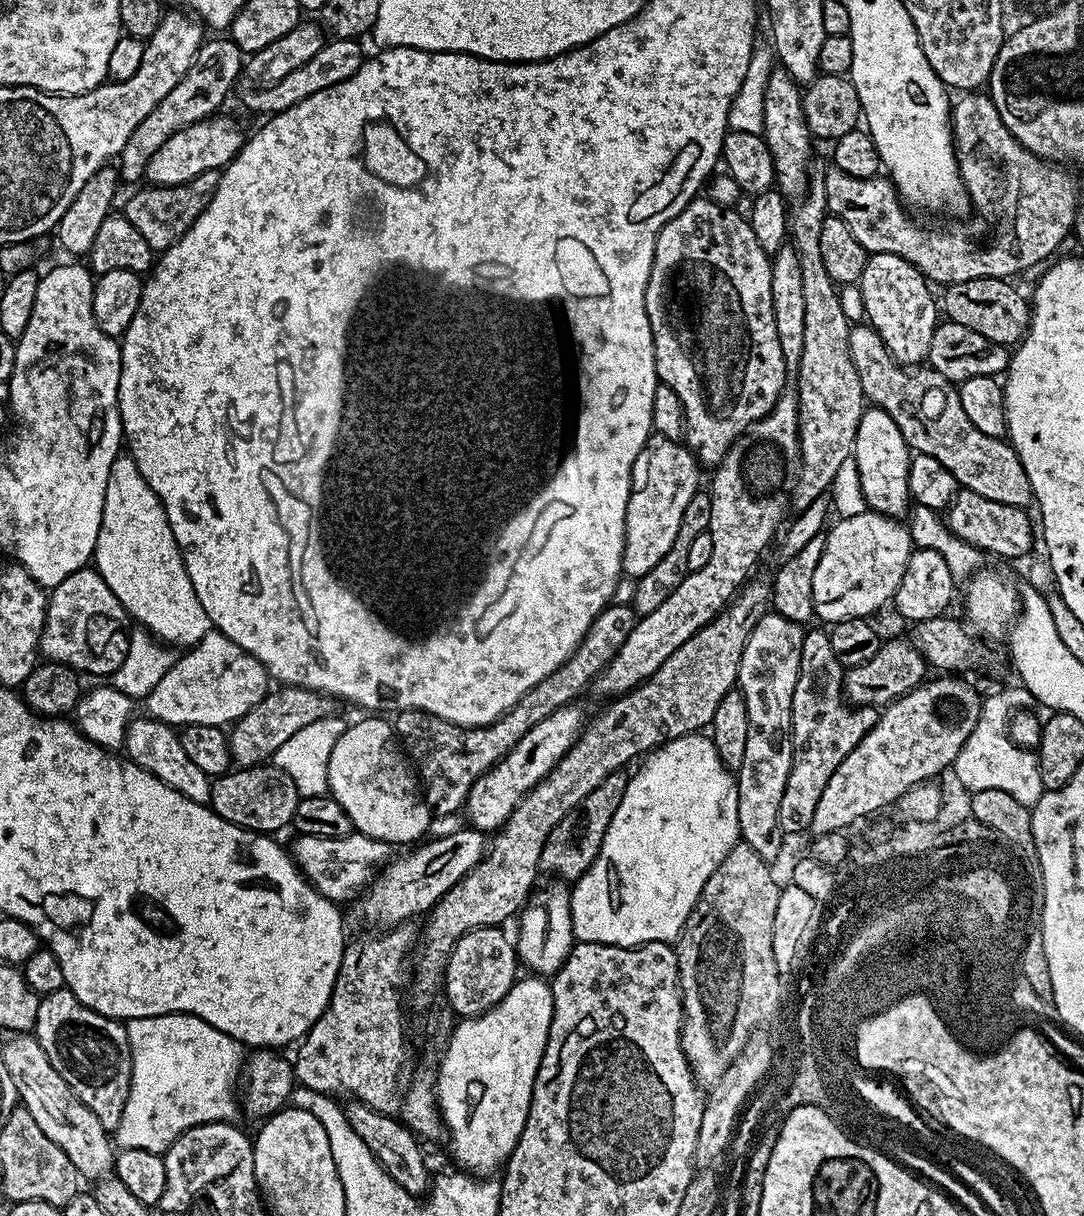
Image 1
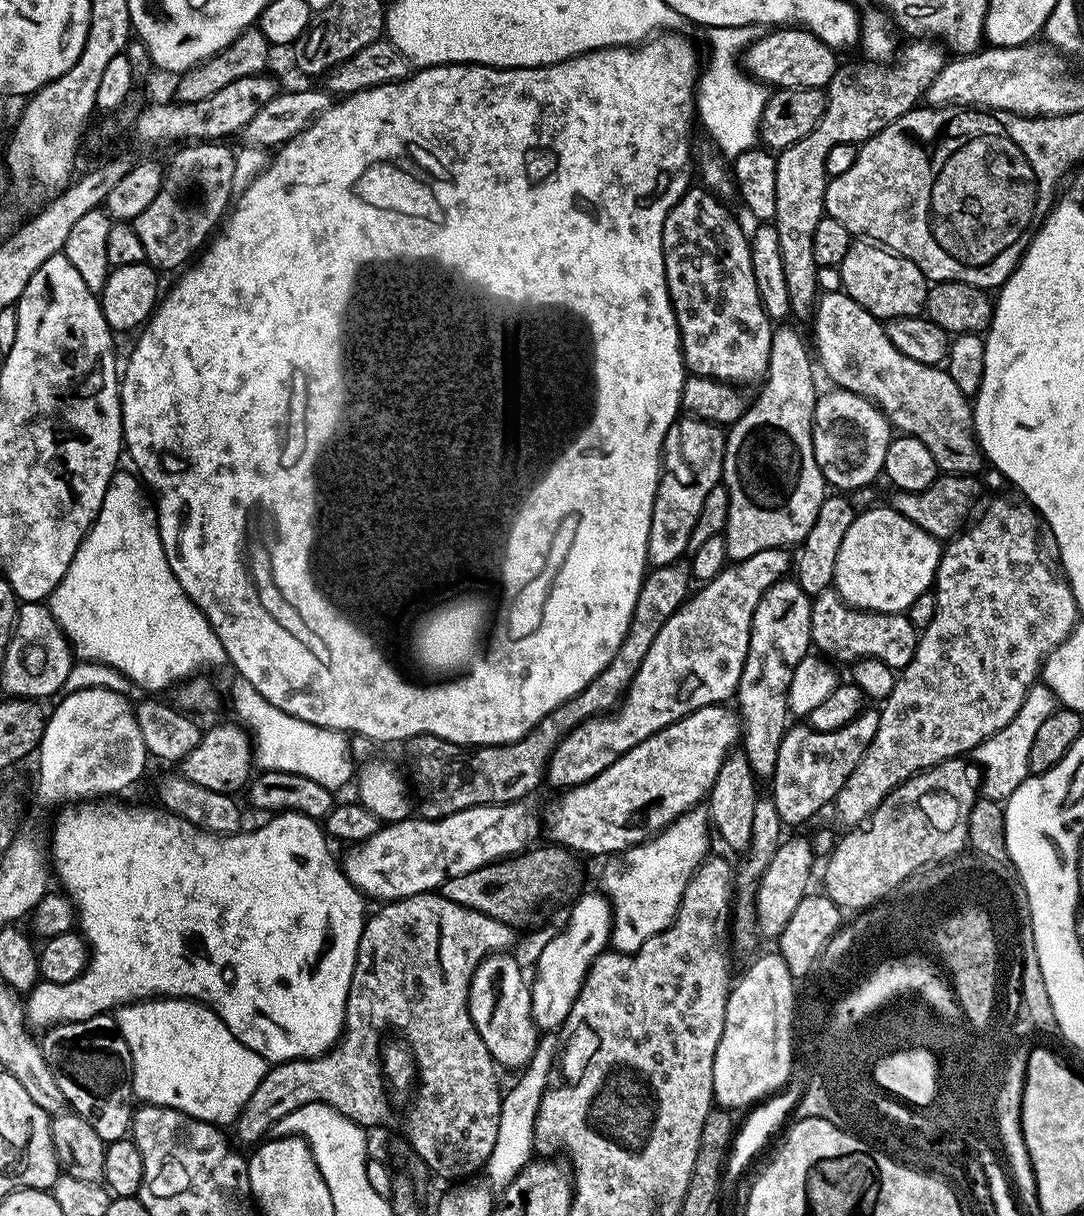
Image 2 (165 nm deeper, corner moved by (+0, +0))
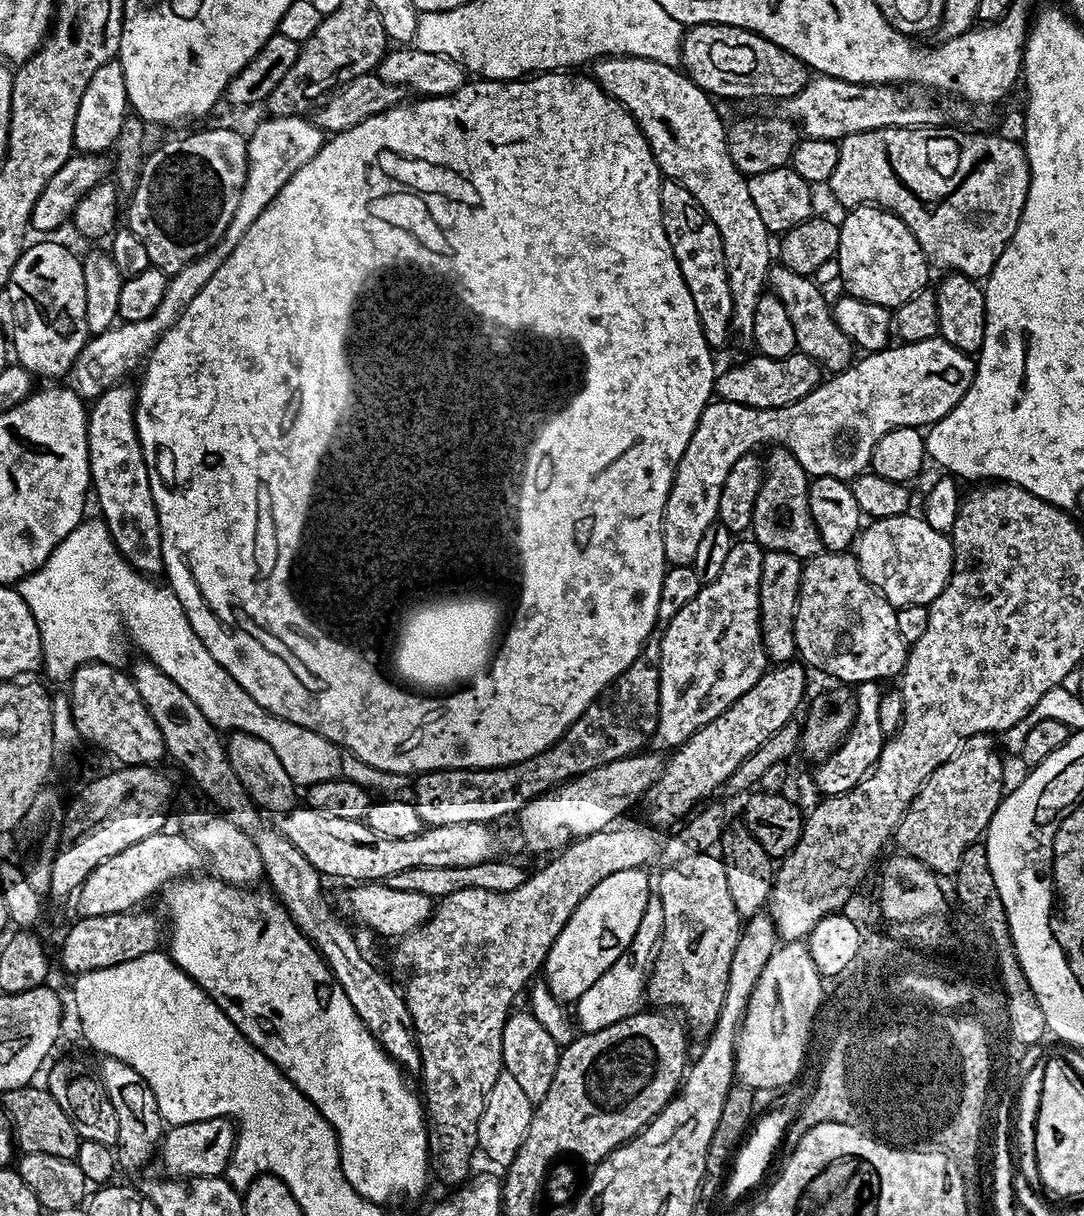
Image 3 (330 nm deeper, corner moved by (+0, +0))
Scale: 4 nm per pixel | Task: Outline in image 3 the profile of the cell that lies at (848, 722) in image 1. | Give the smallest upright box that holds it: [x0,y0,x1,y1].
[815,681,885,796]

